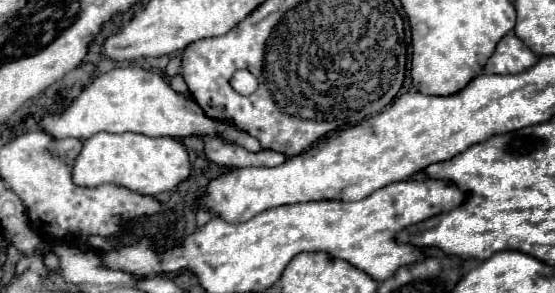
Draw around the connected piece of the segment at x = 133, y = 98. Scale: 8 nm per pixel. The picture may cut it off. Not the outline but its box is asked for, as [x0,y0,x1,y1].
[39,67,263,153]

